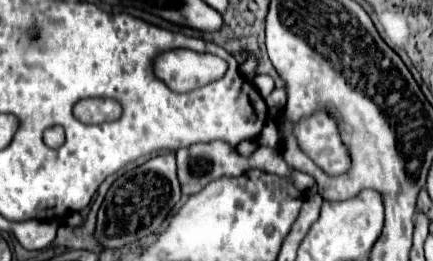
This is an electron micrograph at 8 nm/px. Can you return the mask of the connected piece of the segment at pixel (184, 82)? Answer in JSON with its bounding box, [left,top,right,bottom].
[153,48,227,92]

